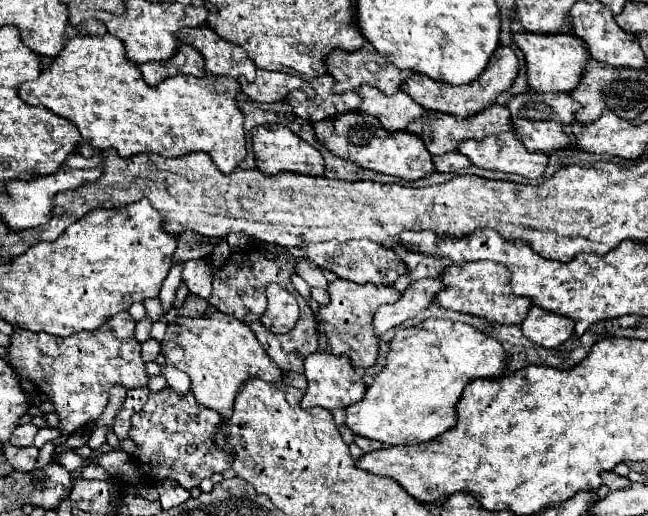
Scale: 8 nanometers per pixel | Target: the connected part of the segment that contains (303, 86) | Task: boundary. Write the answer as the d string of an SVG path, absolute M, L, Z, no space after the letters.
M258 69L256 71L256 81L248 83L244 77L240 77L236 81L240 83L242 93L246 97L250 97L252 101L258 101L258 103L282 101L294 89L300 89L306 95L312 95L312 87L310 87L308 81L304 81L304 79L296 77L296 75L288 75L288 73Z

